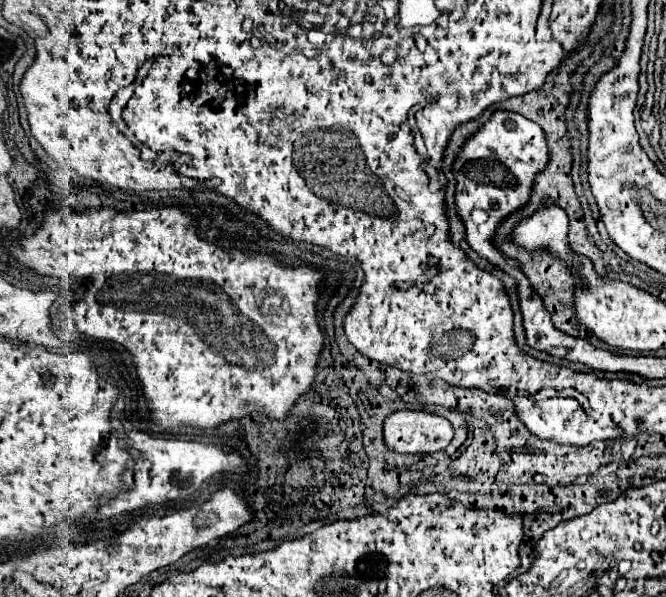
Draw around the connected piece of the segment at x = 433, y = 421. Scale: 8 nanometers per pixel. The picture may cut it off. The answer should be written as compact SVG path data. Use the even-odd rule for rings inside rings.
M397 411L389 415L383 423L383 441L391 451L403 455L415 453L435 453L449 445L453 437L453 427L447 419L415 413L415 411Z

